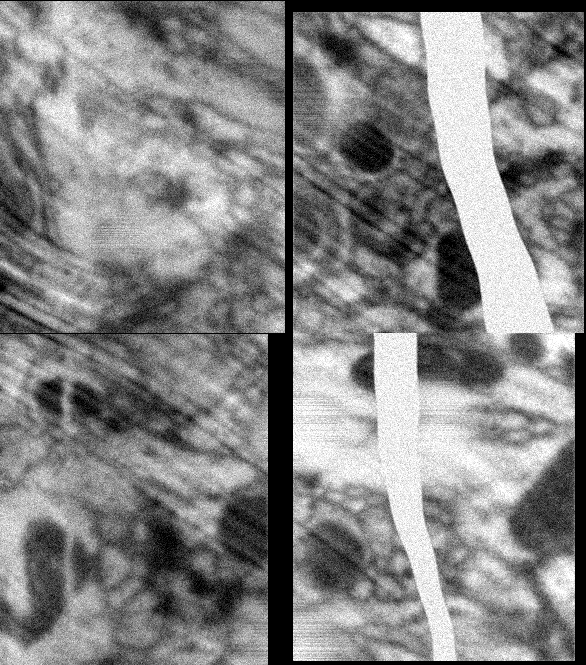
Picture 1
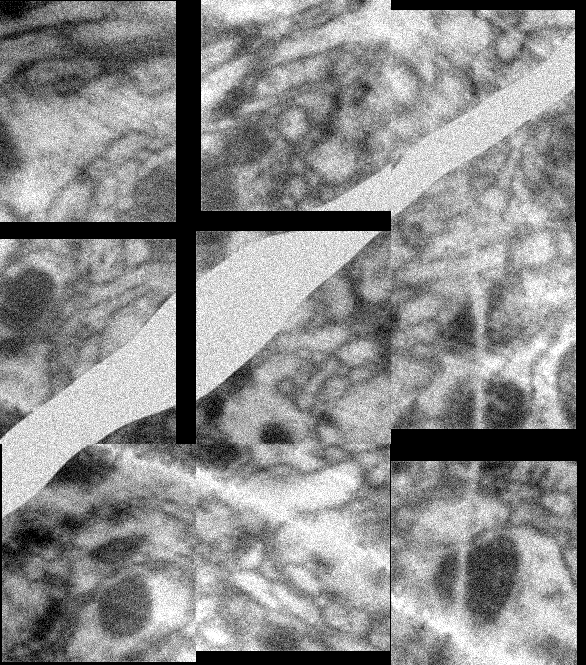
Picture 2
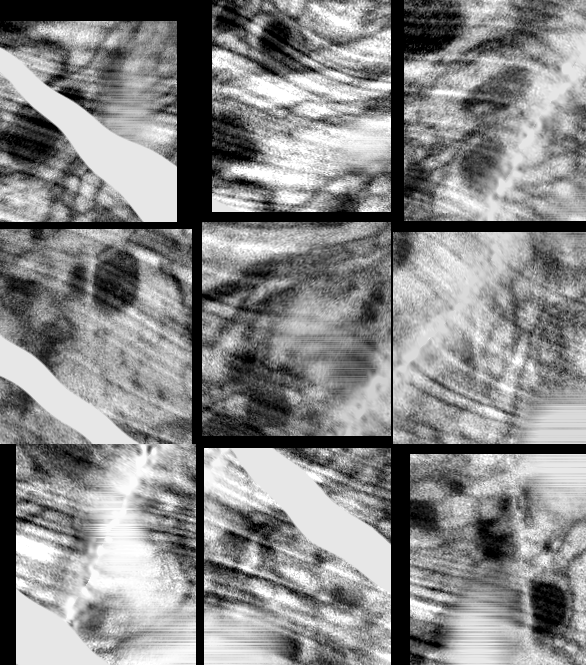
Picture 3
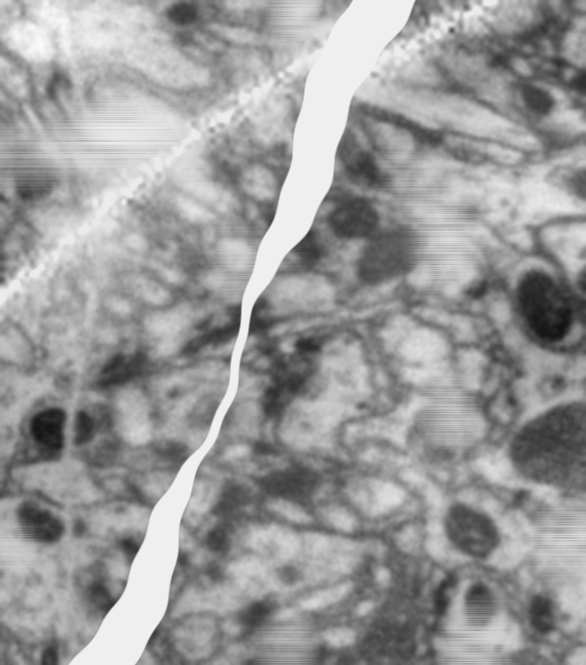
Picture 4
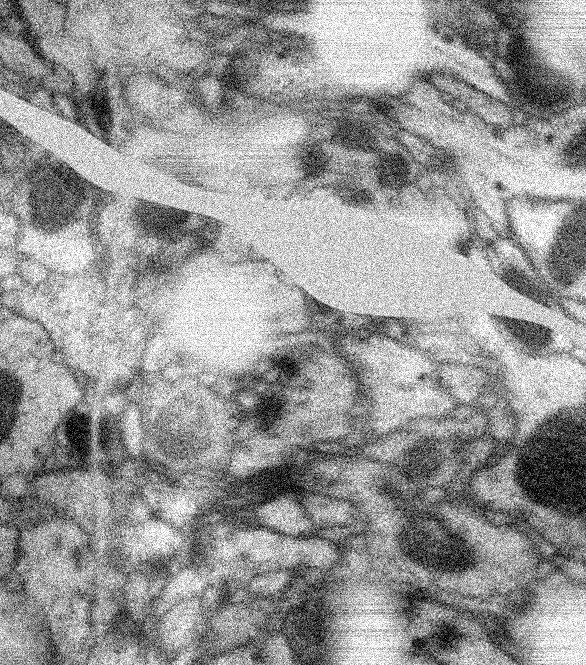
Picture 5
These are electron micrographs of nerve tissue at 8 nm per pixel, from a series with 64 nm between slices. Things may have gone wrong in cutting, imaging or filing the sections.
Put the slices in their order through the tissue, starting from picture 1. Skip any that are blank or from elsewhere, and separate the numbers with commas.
1, 2, 3, 4, 5

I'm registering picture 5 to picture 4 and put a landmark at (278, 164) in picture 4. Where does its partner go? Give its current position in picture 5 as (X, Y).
(304, 107)

